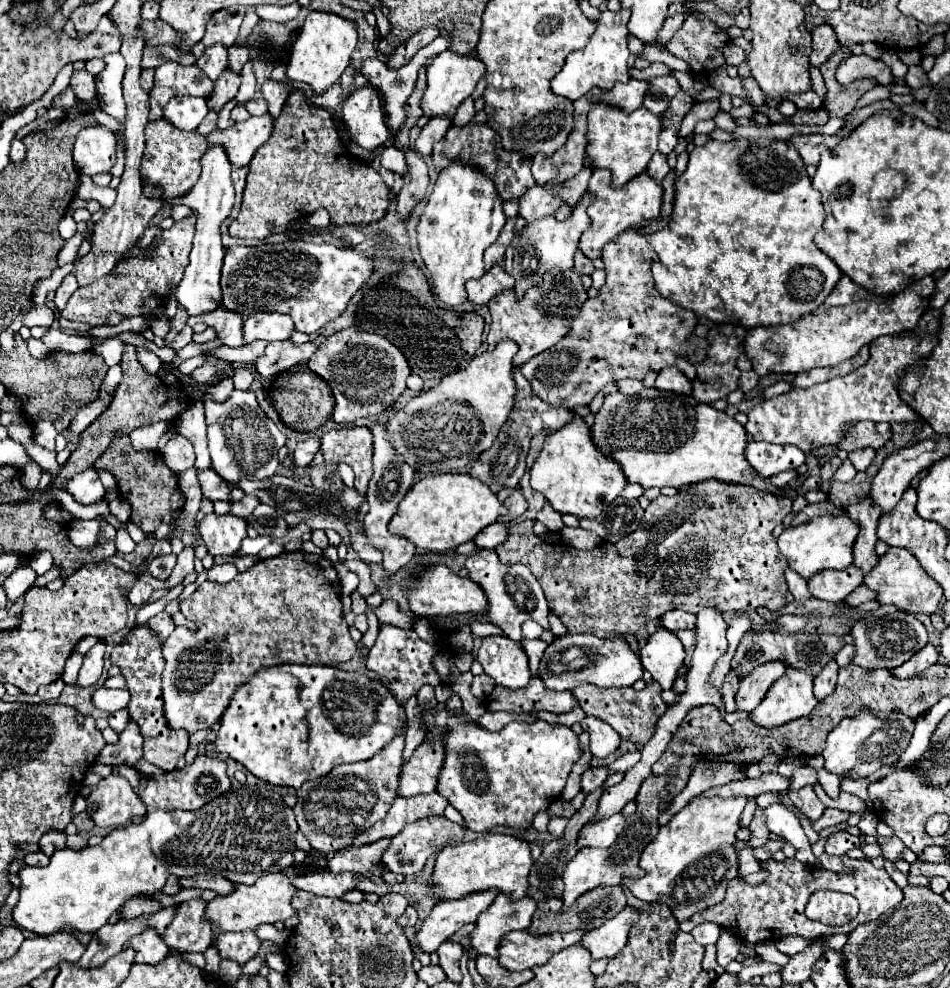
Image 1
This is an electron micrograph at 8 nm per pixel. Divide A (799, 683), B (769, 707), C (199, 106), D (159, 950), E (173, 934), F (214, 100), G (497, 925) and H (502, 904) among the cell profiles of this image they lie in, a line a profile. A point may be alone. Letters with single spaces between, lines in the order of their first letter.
A B
C
D
E
F
G H

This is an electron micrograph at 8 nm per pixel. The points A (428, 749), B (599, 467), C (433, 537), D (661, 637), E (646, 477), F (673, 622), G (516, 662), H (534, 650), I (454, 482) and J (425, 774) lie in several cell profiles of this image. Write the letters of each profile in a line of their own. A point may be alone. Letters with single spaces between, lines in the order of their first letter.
A J
B
C I
D
E
F
G
H

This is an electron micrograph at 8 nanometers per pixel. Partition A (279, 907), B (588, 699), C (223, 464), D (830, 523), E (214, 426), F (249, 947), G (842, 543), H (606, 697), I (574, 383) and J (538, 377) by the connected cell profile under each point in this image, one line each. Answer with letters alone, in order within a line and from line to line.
A
B H
C E
D G
F
I J

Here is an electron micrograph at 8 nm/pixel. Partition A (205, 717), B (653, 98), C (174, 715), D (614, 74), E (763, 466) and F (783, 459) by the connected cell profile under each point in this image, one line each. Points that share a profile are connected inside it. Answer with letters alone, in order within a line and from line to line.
A C
B
D
E F

